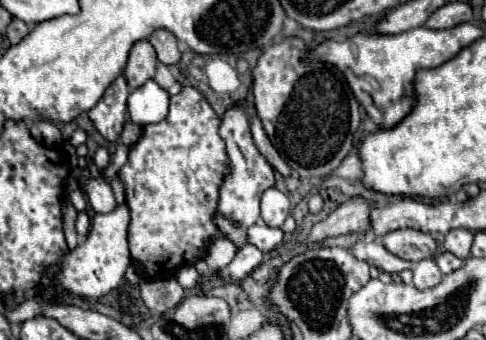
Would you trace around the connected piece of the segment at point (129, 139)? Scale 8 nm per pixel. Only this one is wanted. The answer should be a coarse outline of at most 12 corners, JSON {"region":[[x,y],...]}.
{"region":[[126,114],[126,126],[120,134],[122,144],[134,146],[142,134],[138,124],[130,122]]}

